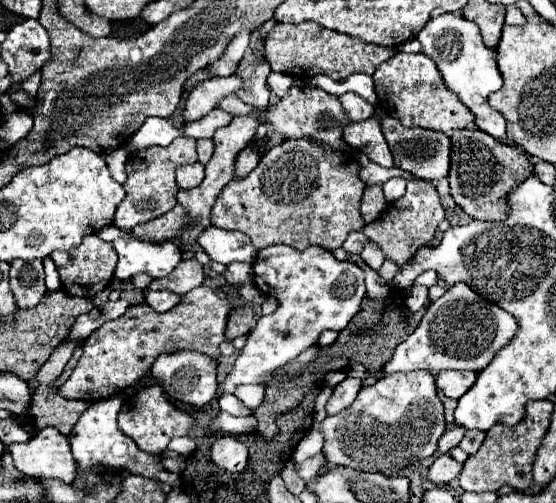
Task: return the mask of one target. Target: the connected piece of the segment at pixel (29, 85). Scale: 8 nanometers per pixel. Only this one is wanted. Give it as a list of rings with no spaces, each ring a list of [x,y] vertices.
[[[35,71],[35,75],[31,75],[31,79],[25,79],[23,83],[19,83],[19,89],[27,91],[27,95],[35,97],[37,91],[39,91],[39,79],[41,79],[41,73]]]

